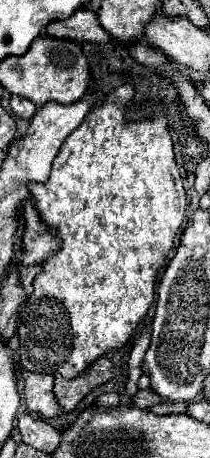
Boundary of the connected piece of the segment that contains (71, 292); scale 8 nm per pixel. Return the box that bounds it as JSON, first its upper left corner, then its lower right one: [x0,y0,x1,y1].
[18,84,187,380]

